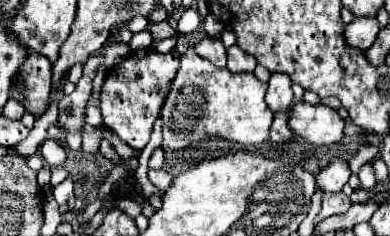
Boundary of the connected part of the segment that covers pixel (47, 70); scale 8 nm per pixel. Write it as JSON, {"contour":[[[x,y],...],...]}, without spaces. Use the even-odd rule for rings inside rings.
{"contour":[[[28,50],[28,58],[24,62],[24,66],[20,68],[20,72],[16,74],[16,80],[22,80],[26,84],[24,88],[24,106],[30,114],[34,114],[36,118],[42,116],[46,112],[48,106],[48,96],[50,96],[50,80],[52,80],[52,64]]]}

